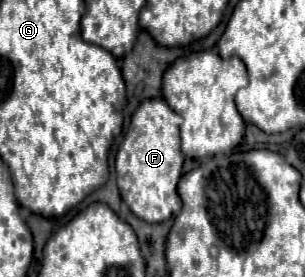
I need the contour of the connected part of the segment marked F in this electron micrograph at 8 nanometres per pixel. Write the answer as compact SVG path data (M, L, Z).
M149 98L135 110L129 130L117 150L117 186L131 212L145 222L163 222L179 214L183 202L177 194L183 154L179 146L179 118L163 98Z

